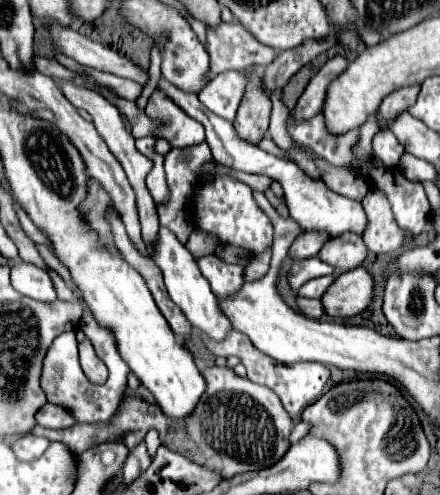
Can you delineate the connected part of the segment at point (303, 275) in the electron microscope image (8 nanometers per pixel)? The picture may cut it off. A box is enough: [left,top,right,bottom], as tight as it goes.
[285,256,335,290]

